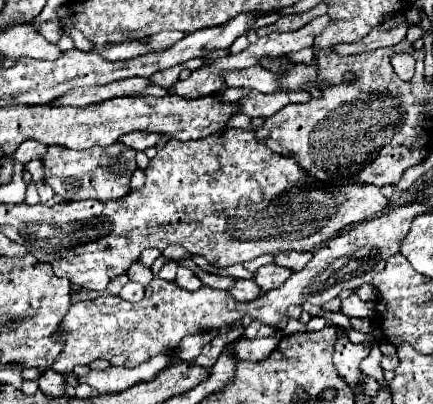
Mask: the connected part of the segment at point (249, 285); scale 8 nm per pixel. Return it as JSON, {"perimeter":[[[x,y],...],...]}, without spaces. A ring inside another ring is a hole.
{"perimeter":[[[236,280],[234,286],[228,288],[228,292],[240,302],[250,302],[260,296],[260,288],[256,286],[254,280]]]}

